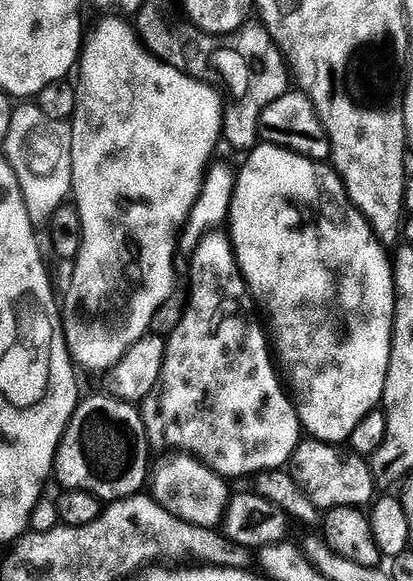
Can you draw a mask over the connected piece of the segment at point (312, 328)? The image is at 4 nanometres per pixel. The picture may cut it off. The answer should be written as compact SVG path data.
M257 144L247 154L247 157L248 162L245 163L244 170L240 169L236 178L236 190L233 191L232 205L226 222L226 229L232 241L232 250L236 253L240 274L243 275L252 300L258 306L262 317L262 312L264 312L263 320L266 322L266 333L270 338L275 360L290 386L290 393L294 398L296 414L300 416L303 432L309 438L325 441L327 445L340 445L347 442L354 427L358 427L362 418L373 412L384 399L384 384L392 354L392 328L396 322L394 265L389 257L387 259L384 255L386 254L385 248L376 240L372 228L368 225L363 214L348 200L342 181L336 176L336 170L327 164L313 161L312 158L303 157L297 153L291 153L288 149L277 145Z

